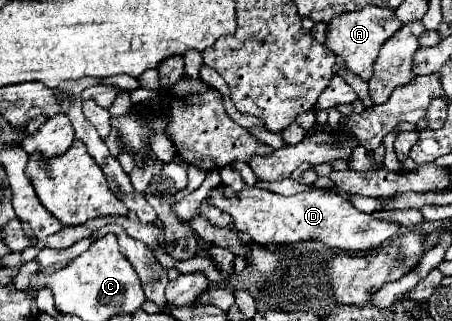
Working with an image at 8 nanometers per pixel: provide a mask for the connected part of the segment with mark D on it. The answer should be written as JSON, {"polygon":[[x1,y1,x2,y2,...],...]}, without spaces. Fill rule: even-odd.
{"polygon":[[217,186,211,190,209,202,223,212,229,212,237,230,247,232,253,242,261,246,283,246,317,240,327,244,329,248,361,254,367,250,377,250,399,236,397,222,387,222,365,214,353,208,351,202,345,200,341,194,331,190,307,190,295,196,279,196,259,188,245,188,243,192,239,192,239,198,225,198,223,188]]}

